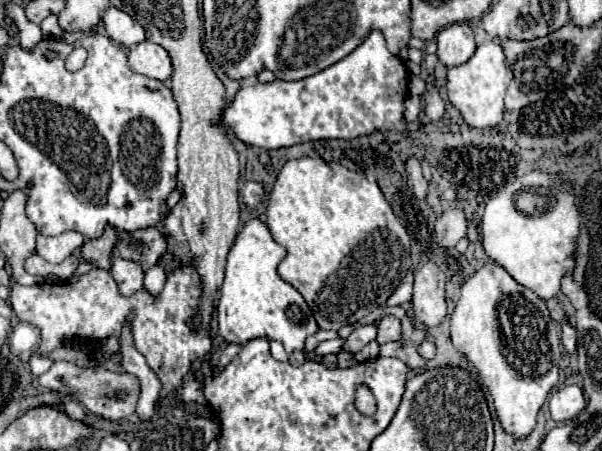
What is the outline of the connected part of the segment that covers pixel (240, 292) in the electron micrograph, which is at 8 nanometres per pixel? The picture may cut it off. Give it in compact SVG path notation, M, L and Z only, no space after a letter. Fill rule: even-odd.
M254 218L240 228L234 246L228 252L226 278L216 306L220 336L228 344L246 344L254 338L268 338L282 342L286 352L292 354L294 350L304 350L306 338L320 330L302 294L276 272L276 266L284 256L286 250L274 242L268 226L260 218Z

